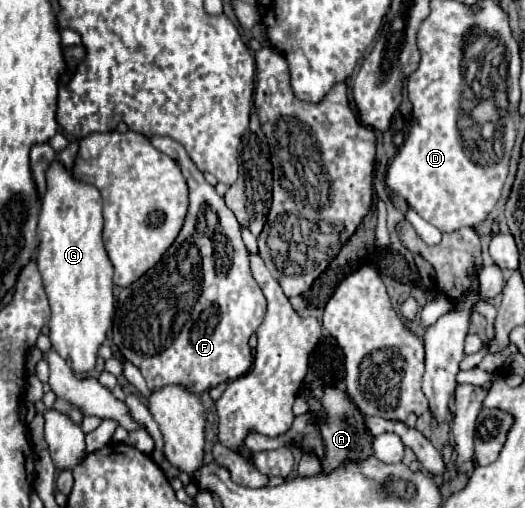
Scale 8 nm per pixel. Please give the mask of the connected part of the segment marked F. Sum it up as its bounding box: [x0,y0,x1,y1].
[112,136,266,394]

